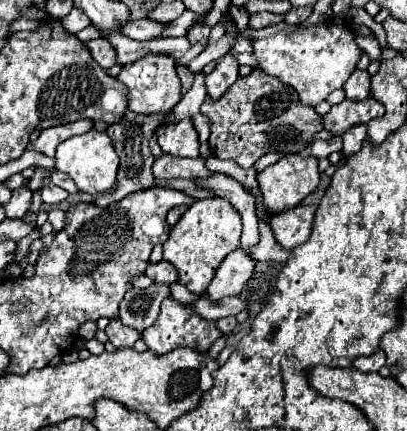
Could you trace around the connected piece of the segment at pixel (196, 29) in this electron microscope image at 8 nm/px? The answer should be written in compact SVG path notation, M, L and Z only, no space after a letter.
M193 26L189 32L187 32L187 38L195 44L195 42L205 42L205 38L209 38L209 26Z

